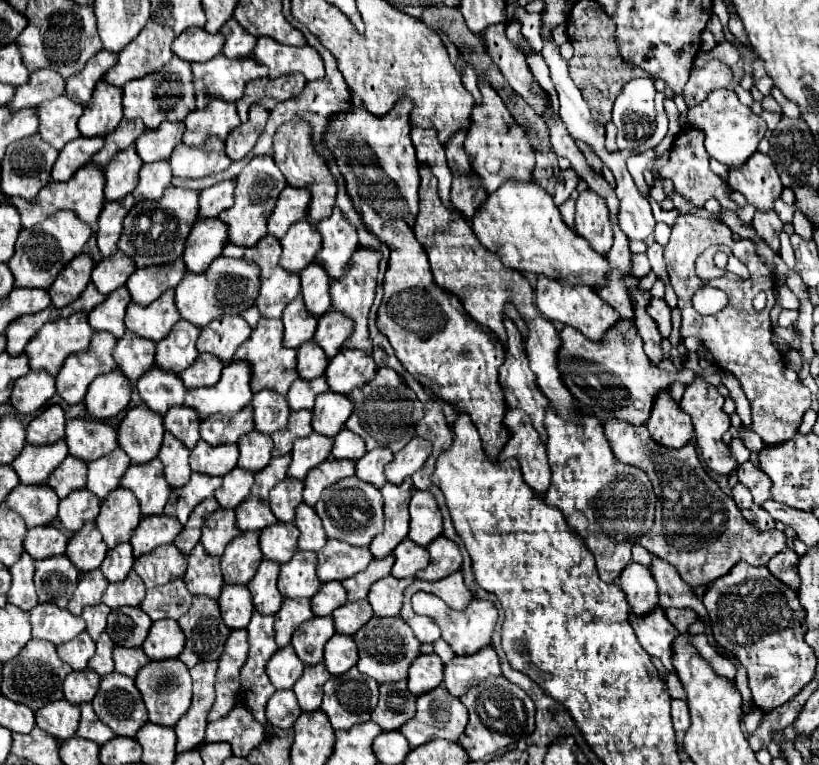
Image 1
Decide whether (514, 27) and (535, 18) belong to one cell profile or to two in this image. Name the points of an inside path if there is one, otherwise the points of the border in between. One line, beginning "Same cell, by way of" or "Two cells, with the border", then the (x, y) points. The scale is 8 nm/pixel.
Two cells, with the border (514, 18), (517, 21), (519, 21), (519, 23), (521, 23), (521, 33), (523, 34), (523, 37), (525, 37), (525, 39), (527, 40), (530, 50)

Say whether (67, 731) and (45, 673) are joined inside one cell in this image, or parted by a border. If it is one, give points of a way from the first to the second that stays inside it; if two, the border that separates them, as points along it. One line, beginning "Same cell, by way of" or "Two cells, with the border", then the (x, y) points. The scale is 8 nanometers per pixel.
Two cells, with the border (35, 712), (37, 712), (41, 707), (43, 707), (43, 705), (46, 705), (47, 703), (60, 701), (62, 698), (64, 698)

